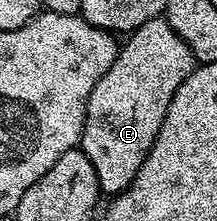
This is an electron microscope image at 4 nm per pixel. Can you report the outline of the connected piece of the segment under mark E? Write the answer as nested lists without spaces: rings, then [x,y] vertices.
[[[165,17],[152,21],[144,21],[137,29],[129,32],[127,43],[123,42],[118,49],[116,61],[112,61],[112,69],[96,81],[96,89],[88,97],[86,116],[82,126],[80,150],[92,161],[92,169],[96,169],[98,189],[103,196],[119,195],[136,177],[140,165],[144,165],[144,157],[152,149],[156,137],[160,133],[160,125],[164,121],[164,113],[168,113],[168,105],[172,105],[172,97],[176,97],[176,89],[184,85],[184,81],[196,66],[192,49],[184,45],[180,33],[172,29]]]

